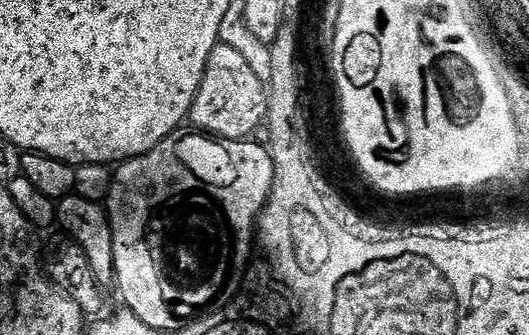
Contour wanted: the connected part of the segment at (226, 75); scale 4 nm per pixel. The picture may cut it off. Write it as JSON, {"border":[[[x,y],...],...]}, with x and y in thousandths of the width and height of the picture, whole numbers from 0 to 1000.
{"border":[[[408,131],[391,173],[376,269],[361,313],[359,361],[369,361],[378,391],[414,418],[467,418],[505,346],[505,275],[499,236],[490,233],[463,191],[463,167],[442,143]]]}

